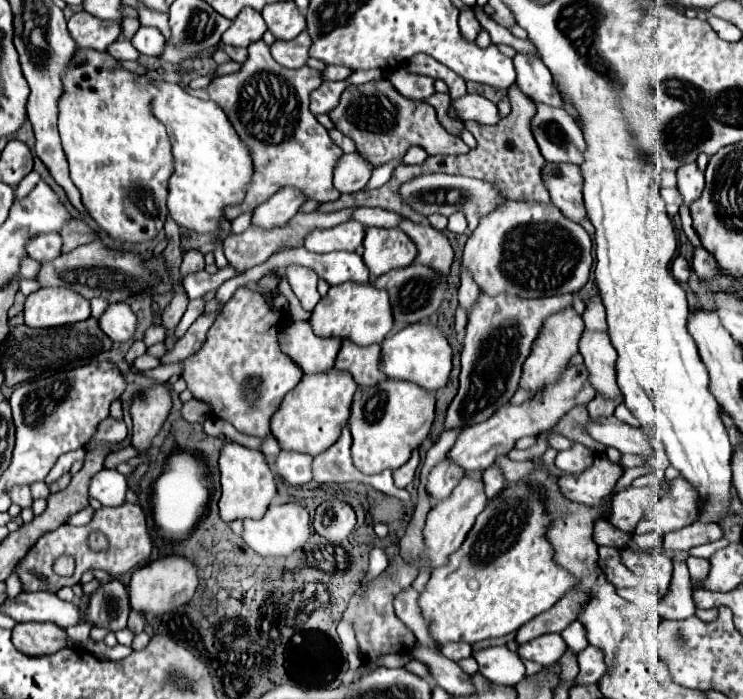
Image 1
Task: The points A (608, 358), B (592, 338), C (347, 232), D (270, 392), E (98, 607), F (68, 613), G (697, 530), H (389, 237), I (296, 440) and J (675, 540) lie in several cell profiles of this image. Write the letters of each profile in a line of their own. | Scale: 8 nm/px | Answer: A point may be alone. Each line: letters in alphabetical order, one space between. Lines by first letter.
A B
C
D
E
F
G J
H
I

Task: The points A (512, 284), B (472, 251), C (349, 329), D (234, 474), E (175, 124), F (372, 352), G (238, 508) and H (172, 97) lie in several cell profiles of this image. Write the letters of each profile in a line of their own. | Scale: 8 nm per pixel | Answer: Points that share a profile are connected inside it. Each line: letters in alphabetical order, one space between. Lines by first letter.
A B
C
D G
E H
F

